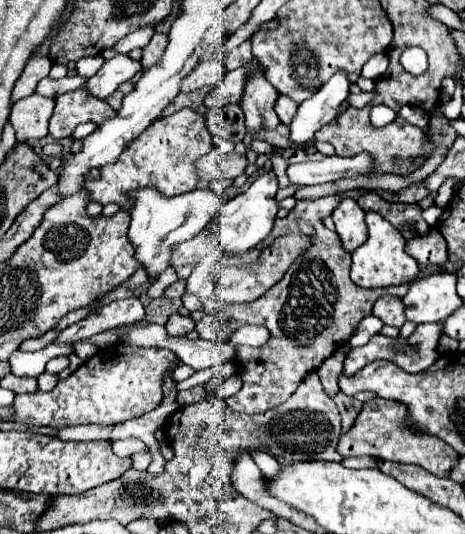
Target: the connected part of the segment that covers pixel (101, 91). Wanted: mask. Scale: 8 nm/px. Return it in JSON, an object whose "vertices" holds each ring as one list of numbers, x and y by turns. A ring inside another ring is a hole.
{"vertices":[[117,55,113,59,107,59,103,67,85,81,81,89,85,89,91,97,107,99,121,83,131,81,131,77,141,69,139,61,129,59,127,55]]}

